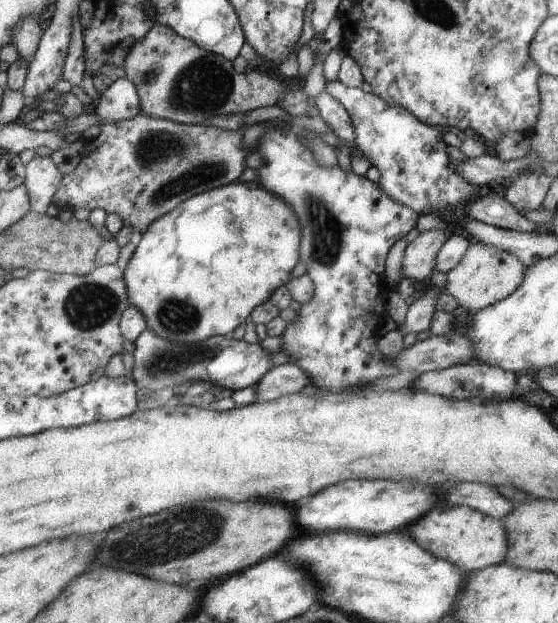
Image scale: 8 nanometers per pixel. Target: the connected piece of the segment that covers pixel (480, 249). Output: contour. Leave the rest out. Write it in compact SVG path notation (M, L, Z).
M473 240L463 259L446 273L446 291L444 293L452 295L458 301L459 306L476 313L513 294L525 278L526 269L527 266L522 260L511 252Z

